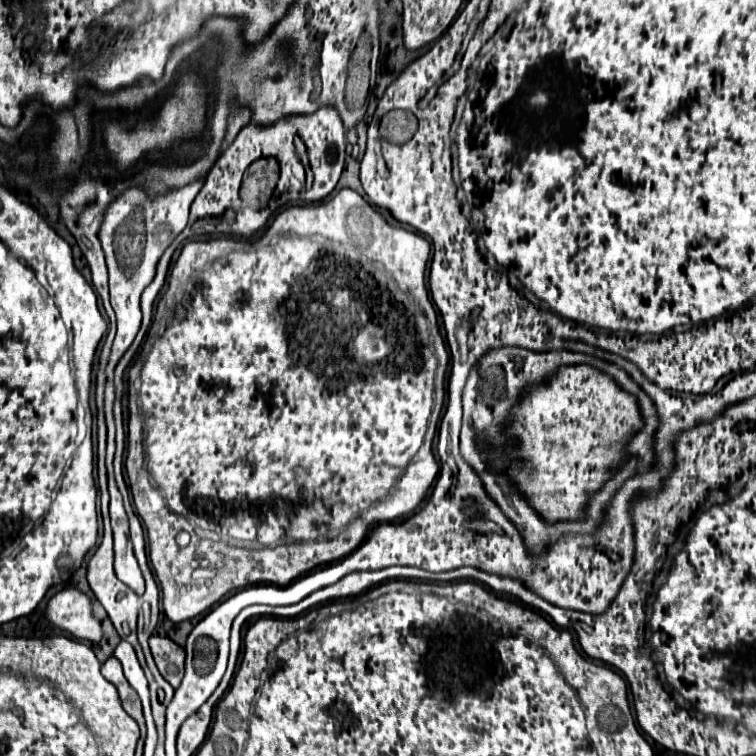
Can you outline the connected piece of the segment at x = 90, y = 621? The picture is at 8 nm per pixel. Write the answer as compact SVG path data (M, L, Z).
M64 588L46 606L46 620L74 638L98 644L102 640L100 620L92 612L90 598L78 588Z

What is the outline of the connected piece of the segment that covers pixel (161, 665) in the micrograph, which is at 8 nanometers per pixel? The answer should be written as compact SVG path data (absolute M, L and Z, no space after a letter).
M152 636L150 638L150 650L156 660L156 666L160 674L164 676L166 682L172 684L172 688L178 688L184 676L184 656L178 656L180 646L174 644L168 638L162 636Z

